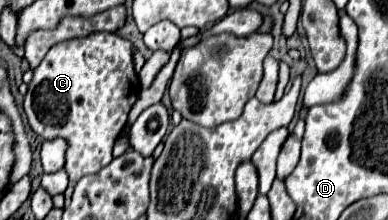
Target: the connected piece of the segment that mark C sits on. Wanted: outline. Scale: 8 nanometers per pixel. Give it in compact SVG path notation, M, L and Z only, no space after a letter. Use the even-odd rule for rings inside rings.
M91 33L79 39L67 39L55 43L39 67L33 69L33 79L29 83L29 91L25 93L25 113L31 129L43 139L65 137L69 141L65 171L71 181L79 181L83 175L101 171L111 159L113 143L117 135L123 131L127 123L129 109L137 101L139 95L139 79L133 69L133 53L131 41L115 35L115 33Z

